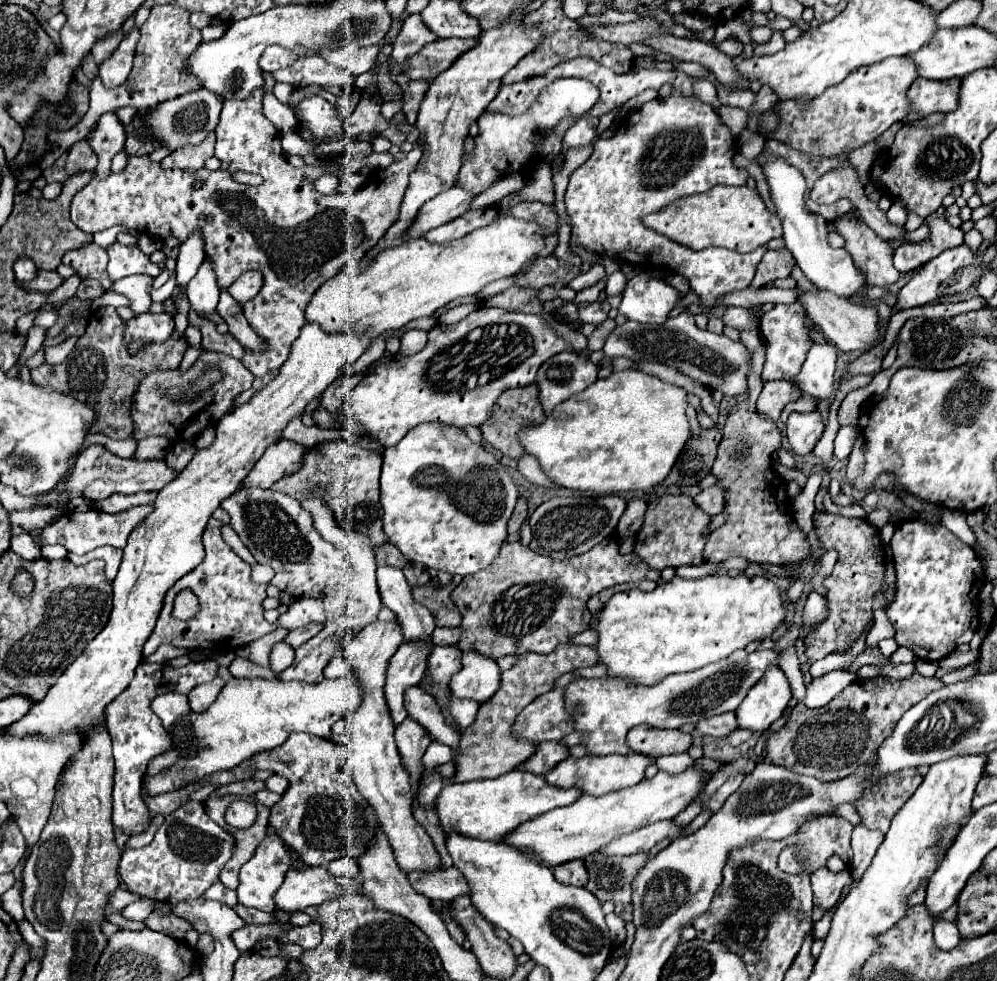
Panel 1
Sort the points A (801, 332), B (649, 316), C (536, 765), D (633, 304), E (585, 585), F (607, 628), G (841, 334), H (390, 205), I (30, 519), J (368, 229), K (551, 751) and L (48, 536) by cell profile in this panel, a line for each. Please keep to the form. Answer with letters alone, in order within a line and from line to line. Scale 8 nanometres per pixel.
A
B D
C K
E
F
G
H J
I
L

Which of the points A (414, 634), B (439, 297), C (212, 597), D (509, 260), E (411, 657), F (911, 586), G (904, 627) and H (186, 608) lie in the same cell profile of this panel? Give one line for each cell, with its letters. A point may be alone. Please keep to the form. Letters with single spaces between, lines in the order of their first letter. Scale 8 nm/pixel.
A
B D
C
E
F G
H

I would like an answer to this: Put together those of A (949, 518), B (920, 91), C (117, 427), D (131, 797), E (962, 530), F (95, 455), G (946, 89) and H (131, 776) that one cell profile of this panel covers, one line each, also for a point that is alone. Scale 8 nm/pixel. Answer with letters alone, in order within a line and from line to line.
A E
B G
C
D H
F

